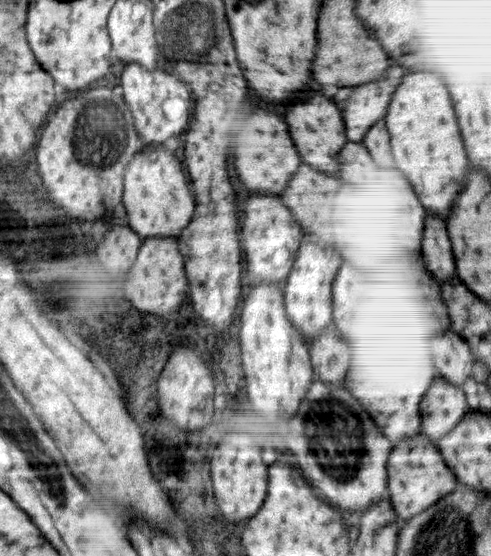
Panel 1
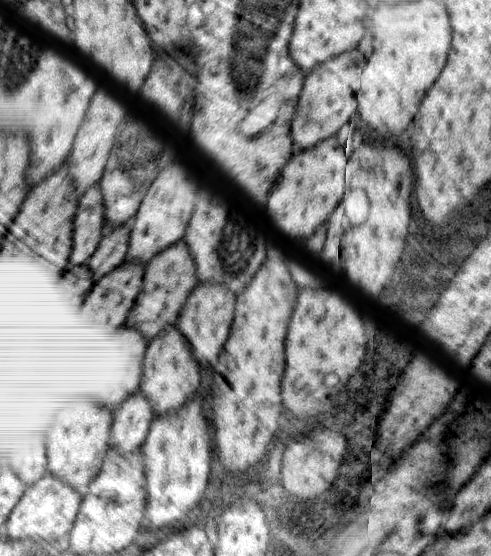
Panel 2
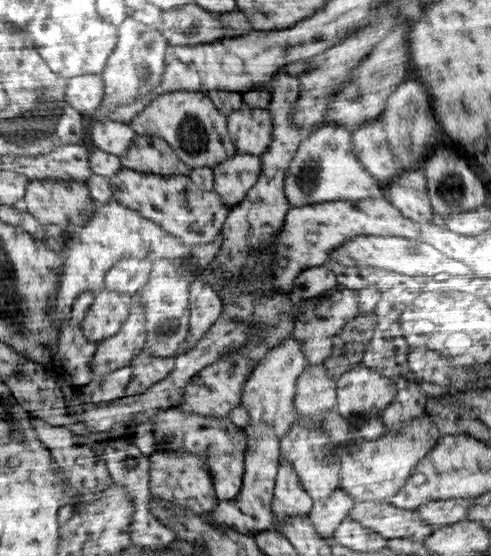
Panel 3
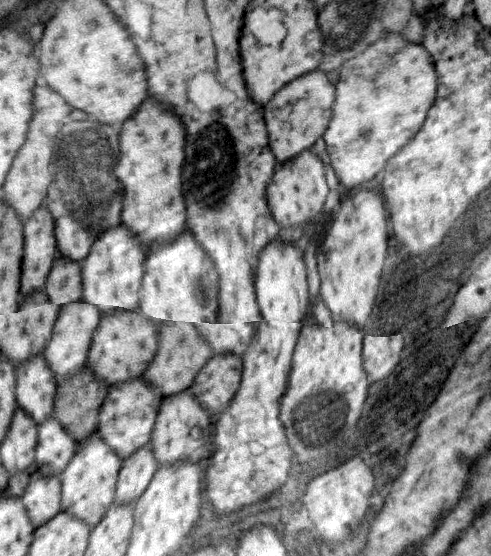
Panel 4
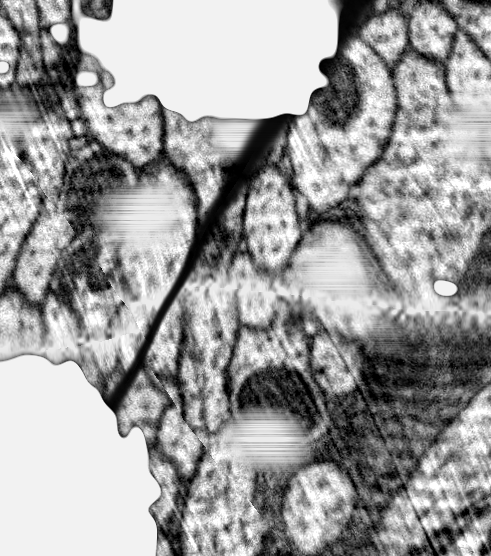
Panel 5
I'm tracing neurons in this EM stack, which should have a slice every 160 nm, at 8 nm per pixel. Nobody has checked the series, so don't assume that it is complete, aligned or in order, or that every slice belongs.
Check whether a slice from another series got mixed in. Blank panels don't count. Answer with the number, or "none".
3

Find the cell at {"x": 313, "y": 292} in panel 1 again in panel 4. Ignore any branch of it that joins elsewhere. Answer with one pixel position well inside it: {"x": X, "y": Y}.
{"x": 181, "y": 428}

